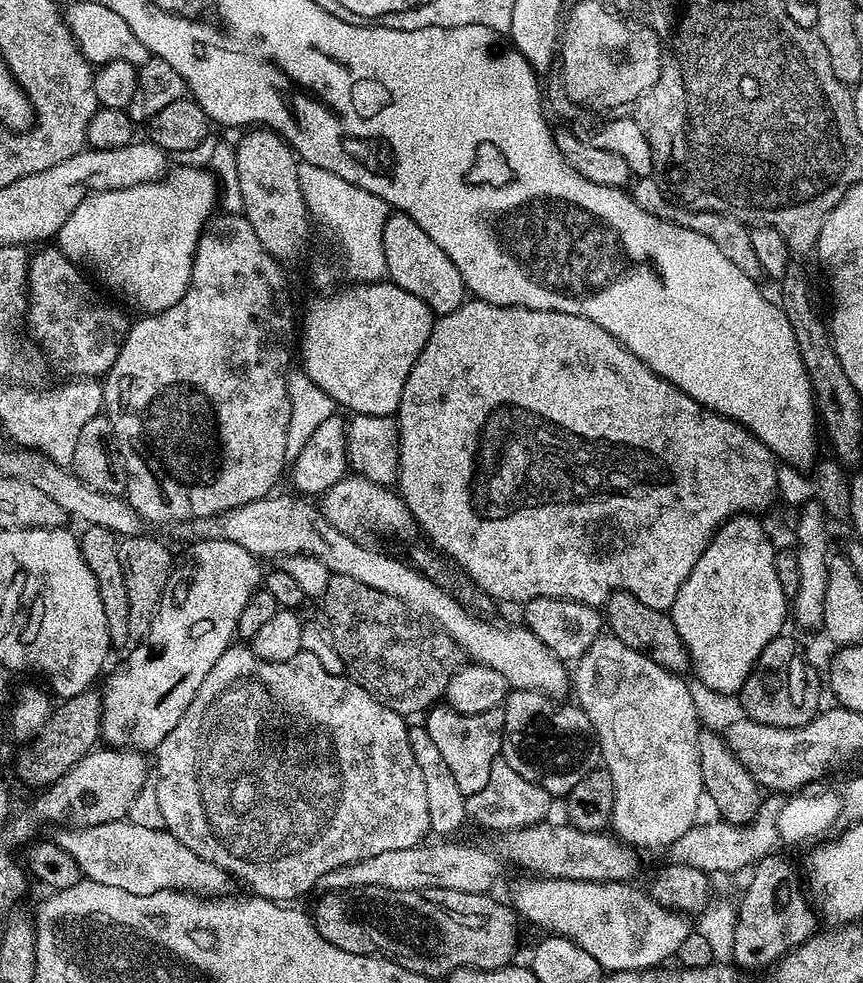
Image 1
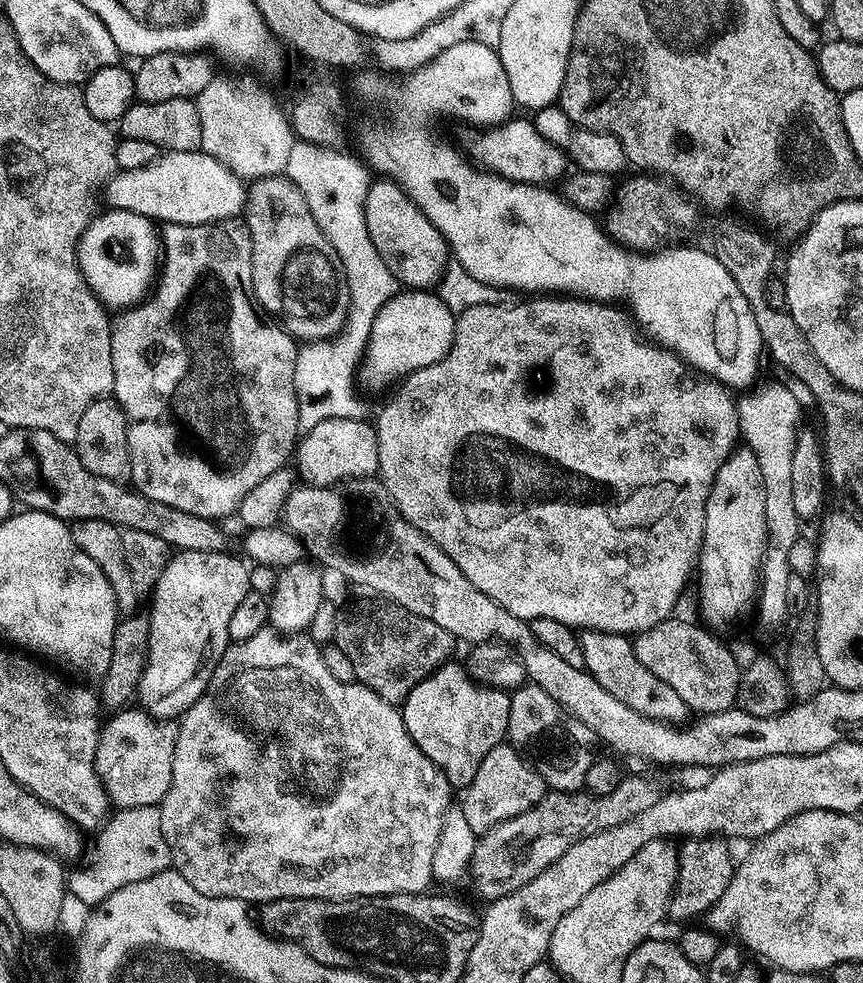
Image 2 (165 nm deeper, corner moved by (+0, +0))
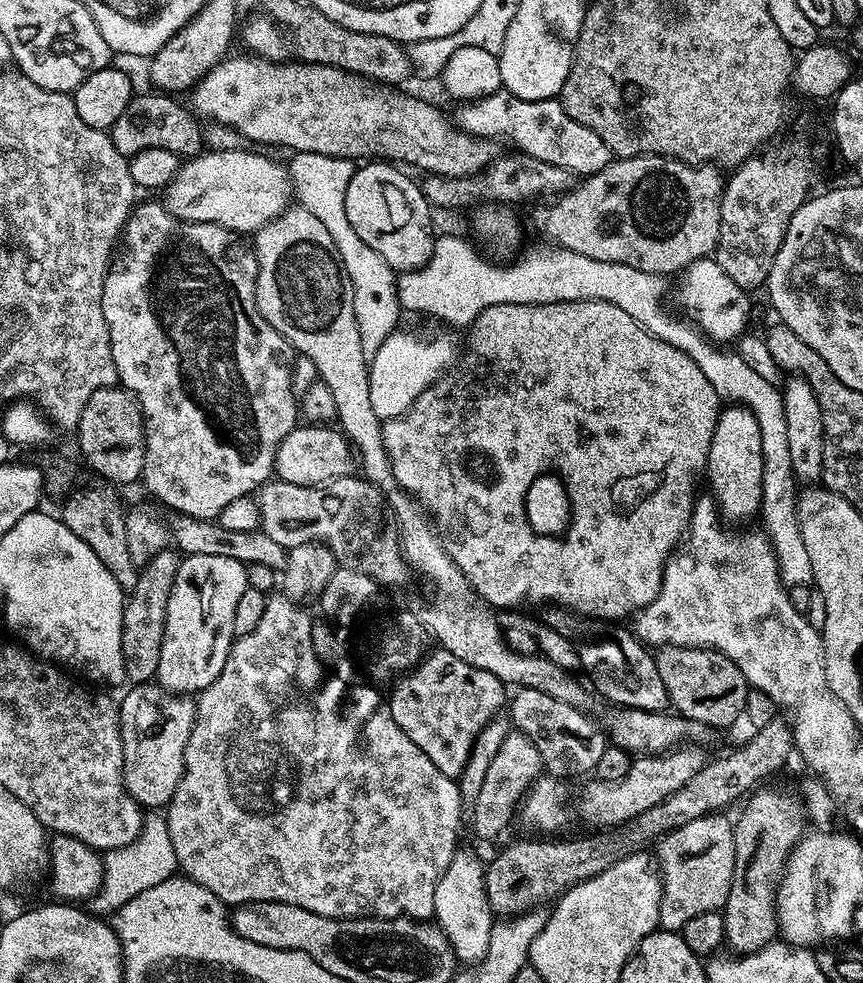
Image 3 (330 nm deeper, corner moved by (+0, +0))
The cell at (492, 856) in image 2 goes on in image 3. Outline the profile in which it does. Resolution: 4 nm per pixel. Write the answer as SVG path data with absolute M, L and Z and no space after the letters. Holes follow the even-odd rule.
M680 746L663 754L644 754L633 759L630 774L618 778L618 782L589 779L589 784L580 796L581 818L592 830L612 830L627 824L638 814L650 810L650 806L658 806L658 802L682 790L699 771L703 770L706 763L703 750L705 749L700 746Z

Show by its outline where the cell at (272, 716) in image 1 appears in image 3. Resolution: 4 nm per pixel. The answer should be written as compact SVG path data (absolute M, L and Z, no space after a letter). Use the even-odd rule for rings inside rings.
M283 594L269 595L266 602L266 610L262 610L262 622L258 622L258 626L254 626L254 630L250 630L250 634L238 636L232 641L232 649L226 658L226 666L222 666L222 674L218 674L218 678L214 678L214 682L210 682L210 686L206 686L203 692L199 693L196 700L196 721L192 727L190 742L186 744L184 773L174 790L174 798L166 805L166 813L168 812L166 831L169 842L173 844L179 871L187 879L206 886L206 890L210 890L210 894L217 896L226 906L249 904L250 902L280 902L290 906L302 906L302 910L310 910L314 914L322 914L339 920L345 919L345 917L371 916L378 920L395 920L404 917L411 918L417 922L427 921L434 913L434 890L436 889L436 884L440 881L441 874L444 873L444 867L450 863L452 856L458 850L456 831L460 828L460 808L462 809L460 785L453 777L442 774L438 770L438 766L434 766L434 762L430 762L430 758L426 758L426 754L422 754L422 750L418 750L418 746L414 746L414 742L410 742L410 738L406 738L402 726L398 726L398 722L394 722L392 709L385 697L383 700L372 688L347 688L340 680L327 680L324 677L325 665L314 654L314 646L312 645L314 620L313 617L308 617L308 612L304 608L307 607L301 606L290 596Z

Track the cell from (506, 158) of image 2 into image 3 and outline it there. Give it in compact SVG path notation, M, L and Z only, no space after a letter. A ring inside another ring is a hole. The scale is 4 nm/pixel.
M251 54L243 55L233 55L215 64L196 83L195 88L191 89L190 108L197 117L205 121L232 128L245 141L277 144L280 148L292 148L293 153L313 152L357 162L365 158L383 158L388 162L405 160L406 163L421 168L421 173L434 176L473 176L502 155L502 149L499 148L501 145L496 140L463 132L434 105L427 104L416 96L407 96L404 90L377 83L370 86L363 76L355 76L332 66L273 62L261 60L259 56Z

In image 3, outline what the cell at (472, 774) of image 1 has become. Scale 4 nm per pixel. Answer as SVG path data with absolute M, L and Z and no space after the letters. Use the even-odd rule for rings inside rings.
M443 650L429 651L411 672L395 681L394 687L390 695L394 722L442 774L453 778L462 774L482 726L506 704L506 685L501 680Z

